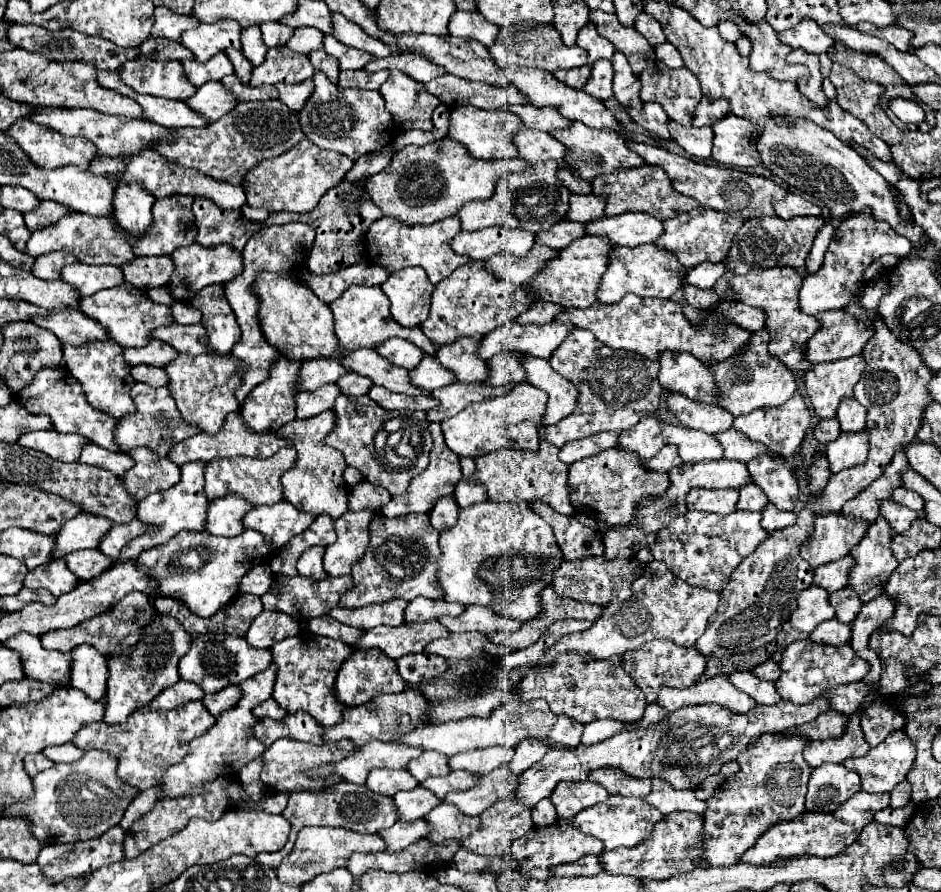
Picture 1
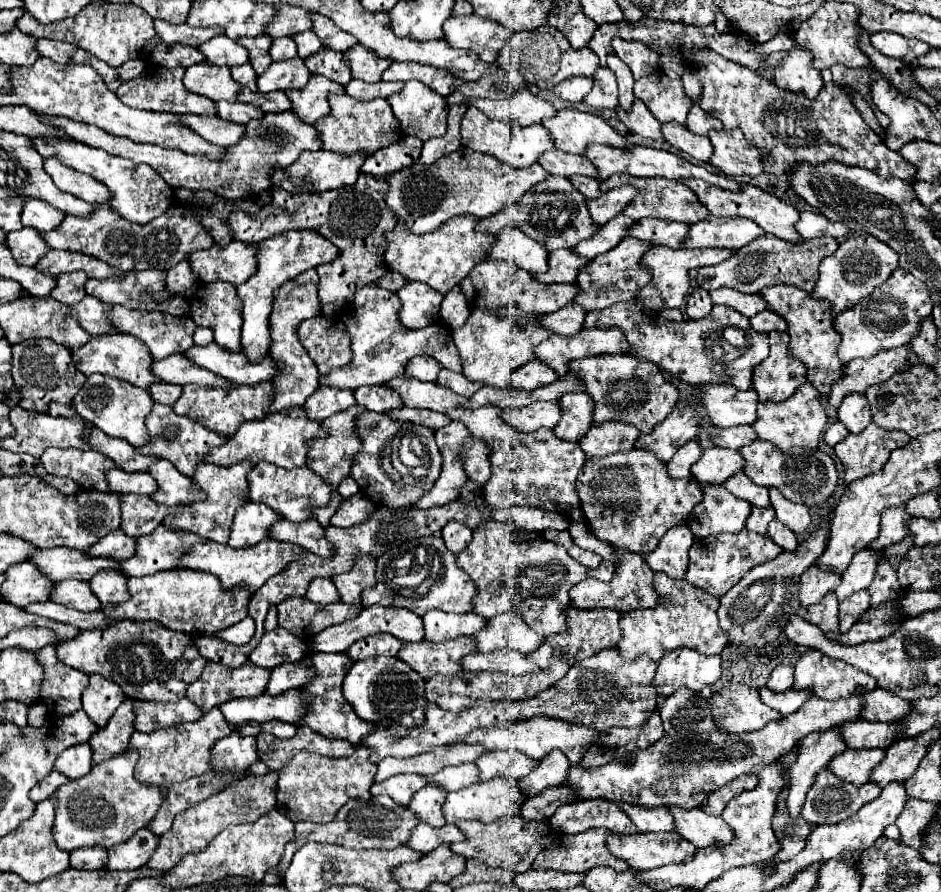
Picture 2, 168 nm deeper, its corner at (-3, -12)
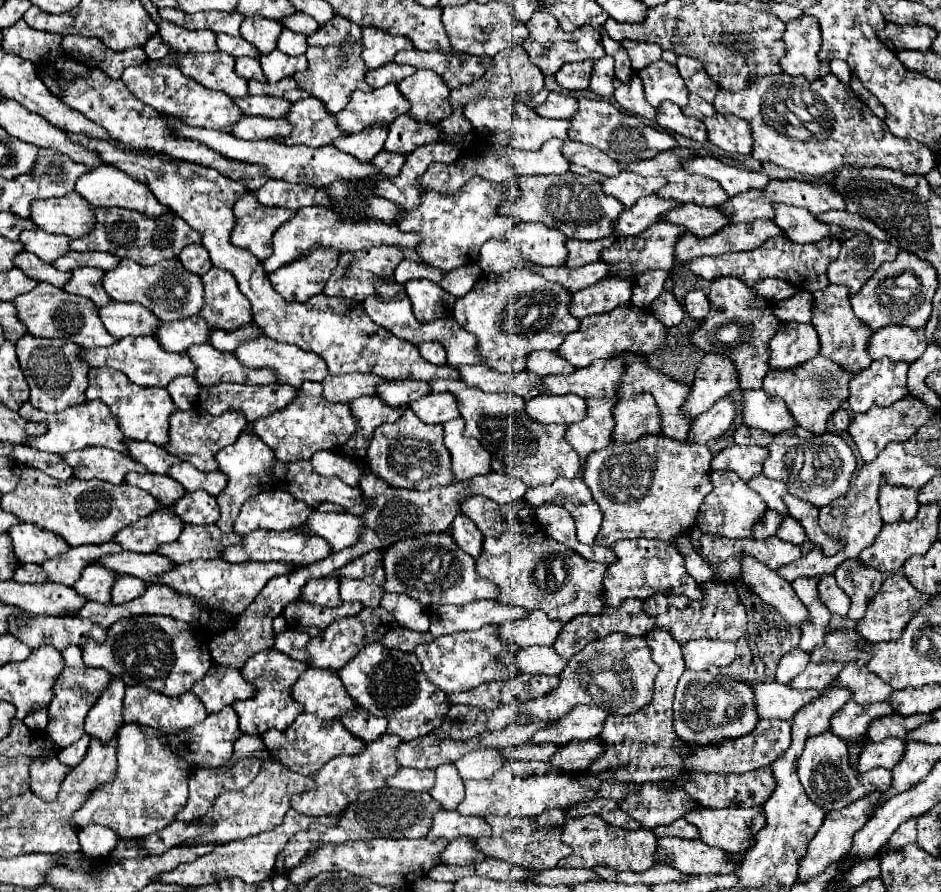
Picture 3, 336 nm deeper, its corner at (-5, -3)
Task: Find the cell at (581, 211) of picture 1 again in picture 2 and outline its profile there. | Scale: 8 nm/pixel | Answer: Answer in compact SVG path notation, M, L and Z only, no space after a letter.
M634 185L614 187L614 189L602 193L600 197L596 197L594 201L588 201L588 211L596 223L604 225L606 221L610 221L618 213L622 213L622 209L636 197L636 193L638 193L638 189L634 189Z

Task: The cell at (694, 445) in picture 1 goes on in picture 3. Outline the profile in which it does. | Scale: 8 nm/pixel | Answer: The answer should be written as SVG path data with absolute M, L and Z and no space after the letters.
M732 444L712 456L710 470L730 470L736 472L742 480L750 480L752 476L762 472L762 462L766 454L768 452L762 446Z

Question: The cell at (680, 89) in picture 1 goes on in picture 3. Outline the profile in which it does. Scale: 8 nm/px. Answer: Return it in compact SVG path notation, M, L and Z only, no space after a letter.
M658 60L658 62L652 62L650 66L638 70L636 74L642 80L646 100L654 108L658 108L666 100L678 104L680 108L684 108L688 104L688 90L686 90L686 84L684 84L682 76L678 74L676 66L672 66L664 60Z

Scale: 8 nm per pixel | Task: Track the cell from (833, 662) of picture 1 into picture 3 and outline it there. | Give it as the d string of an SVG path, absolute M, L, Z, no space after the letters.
M838 630L838 632L828 632L824 636L824 644L814 648L810 652L810 662L856 662L856 666L864 666L868 662L868 654L856 646L856 640L862 640L856 636L852 630Z

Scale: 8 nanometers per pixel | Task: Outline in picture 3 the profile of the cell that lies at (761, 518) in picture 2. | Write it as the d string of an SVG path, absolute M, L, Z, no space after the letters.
M768 508L768 510L764 512L764 516L760 518L760 522L756 522L756 524L752 526L752 536L754 536L754 538L774 536L774 534L776 534L776 528L780 526L780 520L782 520L782 514Z

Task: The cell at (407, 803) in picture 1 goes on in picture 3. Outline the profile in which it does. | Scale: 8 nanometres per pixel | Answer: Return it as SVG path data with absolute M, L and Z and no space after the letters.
M454 764L436 768L436 784L428 790L428 794L442 806L442 810L456 810L456 804L460 804L464 796L464 782Z

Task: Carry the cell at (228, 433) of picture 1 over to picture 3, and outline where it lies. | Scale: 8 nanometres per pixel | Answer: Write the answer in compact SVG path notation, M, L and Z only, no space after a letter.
M304 382L298 388L296 398L286 408L258 418L250 426L278 460L296 462L312 458L312 454L318 450L332 450L338 444L344 446L356 430L356 418L352 416L348 404L326 404L326 400L322 398L320 382Z

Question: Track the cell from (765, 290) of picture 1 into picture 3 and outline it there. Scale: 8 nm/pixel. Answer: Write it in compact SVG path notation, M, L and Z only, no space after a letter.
M830 284L824 290L814 292L812 326L816 328L816 332L820 336L820 354L826 358L832 358L846 372L856 374L870 364L866 346L868 346L868 336L872 336L872 334L868 334L868 328L864 328L864 324L860 324L860 320L856 320L852 308L848 304L848 296L850 296L848 288L836 286L836 284Z

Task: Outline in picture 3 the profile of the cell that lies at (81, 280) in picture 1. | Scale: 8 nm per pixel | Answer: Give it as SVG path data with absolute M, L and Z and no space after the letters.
M122 258L116 268L104 272L102 286L112 300L138 302L162 320L178 320L184 316L198 314L202 308L202 296L204 296L200 276L186 272L186 268L180 264L178 258L164 260L152 266L140 266L134 260Z

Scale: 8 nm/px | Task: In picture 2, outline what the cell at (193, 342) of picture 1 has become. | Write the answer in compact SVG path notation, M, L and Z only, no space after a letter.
M206 345L206 347L192 347L186 351L196 365L226 377L236 385L254 385L262 381L274 381L274 373L278 373L278 365L274 359L266 355L266 361L258 361L258 365L250 365L246 357L242 357L242 349L238 353L226 353L220 345Z

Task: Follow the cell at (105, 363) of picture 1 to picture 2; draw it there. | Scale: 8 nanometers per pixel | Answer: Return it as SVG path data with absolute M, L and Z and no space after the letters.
M90 375L84 387L74 397L74 409L78 411L80 417L84 417L88 423L102 429L106 435L124 439L134 447L142 447L150 439L144 419L150 415L152 405L154 405L154 399L146 389L118 381L108 375Z

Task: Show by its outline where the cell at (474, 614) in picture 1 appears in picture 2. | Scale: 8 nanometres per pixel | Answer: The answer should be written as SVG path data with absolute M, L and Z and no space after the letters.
M504 613L492 617L488 625L474 635L478 643L478 651L494 651L494 649L514 649L522 655L532 653L542 645L546 637L534 633L516 613Z

